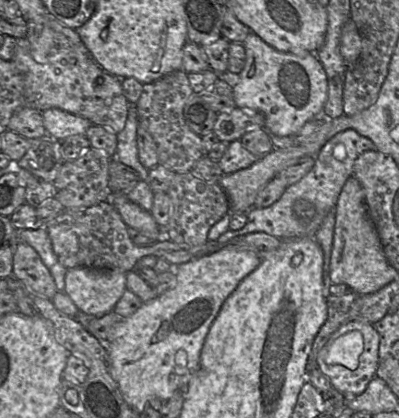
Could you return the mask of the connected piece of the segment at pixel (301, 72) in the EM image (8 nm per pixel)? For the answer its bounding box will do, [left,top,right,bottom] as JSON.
[233,32,328,137]

